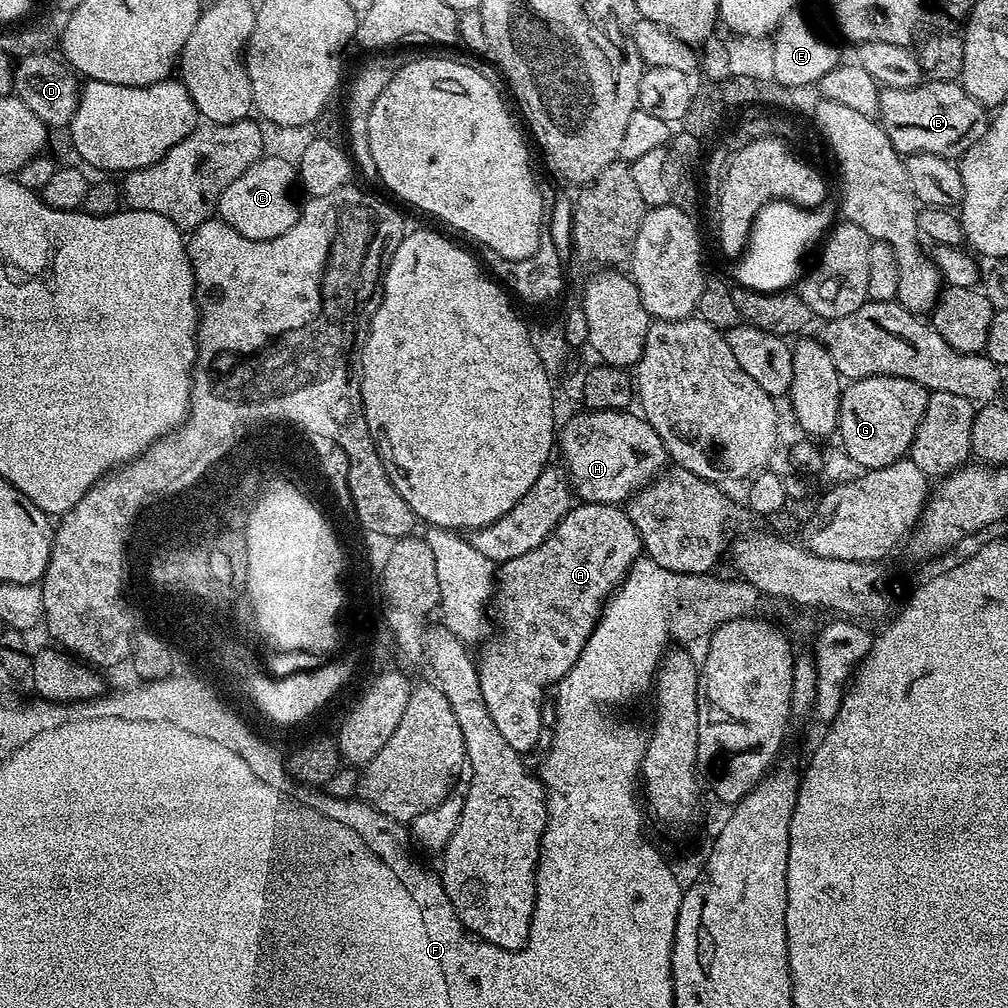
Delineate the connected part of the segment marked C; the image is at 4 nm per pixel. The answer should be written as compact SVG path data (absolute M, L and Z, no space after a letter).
M265 154L245 172L238 174L238 178L234 178L226 190L222 190L218 205L219 219L234 226L238 234L246 234L246 238L278 238L278 234L286 234L286 230L290 230L290 226L294 226L300 216L298 200L296 204L292 197L292 187L295 189L297 184L298 172L290 162Z

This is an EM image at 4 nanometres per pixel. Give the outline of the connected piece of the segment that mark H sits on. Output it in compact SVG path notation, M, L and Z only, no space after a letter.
M580 410L559 429L558 456L564 459L562 467L573 493L585 504L623 505L639 488L652 483L669 463L666 446L654 426L632 410Z

